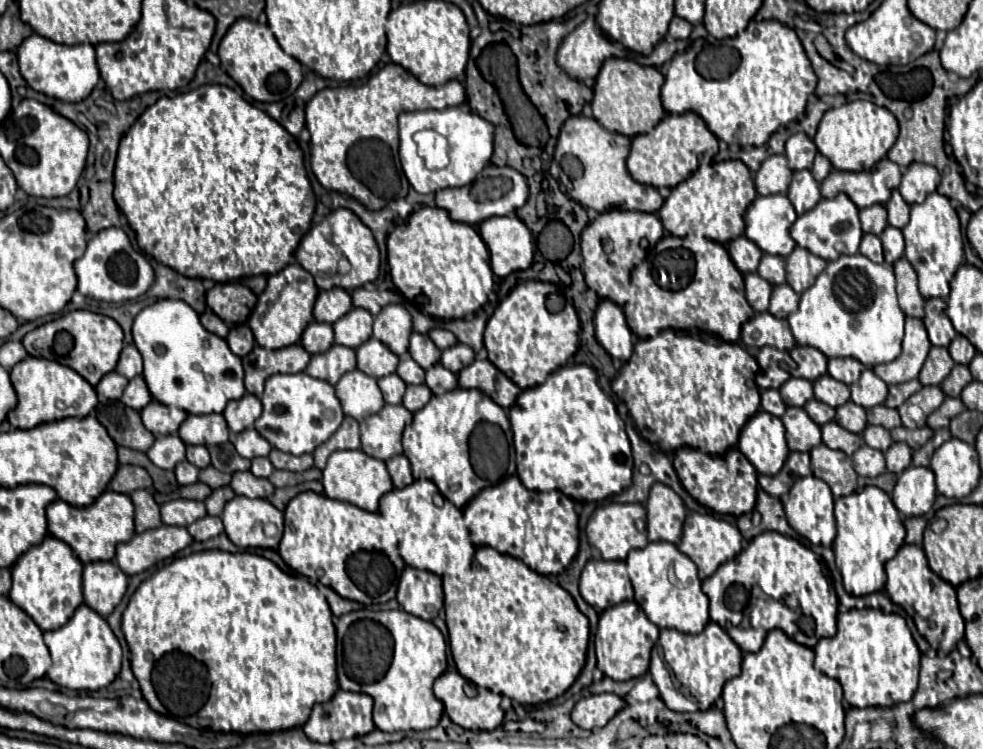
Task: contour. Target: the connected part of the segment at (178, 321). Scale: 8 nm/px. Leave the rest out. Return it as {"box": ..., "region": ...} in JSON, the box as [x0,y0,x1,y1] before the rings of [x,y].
{"box":[133,298,245,414],"region":[[[165,298],[143,308],[133,322],[133,340],[143,356],[143,378],[149,386],[149,392],[165,406],[177,406],[189,414],[211,414],[223,412],[229,400],[237,400],[245,394],[241,358],[229,350],[223,338],[207,332],[199,322],[199,314],[183,300]]]}

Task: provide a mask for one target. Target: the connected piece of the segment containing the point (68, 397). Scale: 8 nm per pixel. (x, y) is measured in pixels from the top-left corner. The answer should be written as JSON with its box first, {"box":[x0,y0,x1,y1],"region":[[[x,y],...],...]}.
{"box":[7,356,97,430],"region":[[[27,356],[19,364],[15,364],[11,370],[11,382],[19,396],[19,404],[7,414],[7,420],[13,428],[29,430],[43,422],[53,422],[61,418],[83,418],[97,406],[97,394],[93,386],[83,380],[73,368],[67,368],[55,360]]]}

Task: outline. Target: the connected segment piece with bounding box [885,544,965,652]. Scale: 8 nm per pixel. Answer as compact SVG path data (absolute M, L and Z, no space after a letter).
M903 544L895 554L895 558L891 558L885 564L885 572L887 572L885 584L887 596L895 604L905 608L905 612L913 618L921 636L931 644L931 648L951 652L957 646L957 642L963 640L965 630L963 618L957 608L957 594L951 584L947 584L929 568L923 548L915 544Z

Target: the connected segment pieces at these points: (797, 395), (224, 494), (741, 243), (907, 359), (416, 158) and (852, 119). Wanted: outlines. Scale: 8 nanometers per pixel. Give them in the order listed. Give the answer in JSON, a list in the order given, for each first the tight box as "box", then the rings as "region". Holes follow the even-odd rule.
[{"box":[779,378,813,406],"region":[[[791,378],[779,388],[779,392],[787,406],[805,406],[805,402],[813,398],[813,384],[809,380]]]},{"box":[205,486,233,516],"region":[[[223,486],[223,488],[217,488],[211,492],[211,496],[205,500],[205,506],[207,506],[207,514],[211,516],[219,516],[225,502],[229,502],[233,498],[233,490],[229,486]]]},{"box":[727,236,763,274],"region":[[[739,236],[735,240],[731,240],[727,244],[727,252],[733,260],[733,264],[739,268],[739,272],[747,274],[747,272],[755,272],[759,266],[759,260],[763,256],[761,248],[751,242],[747,236]]]},{"box":[871,316,931,384],"region":[[[909,316],[905,322],[905,338],[903,352],[893,362],[883,362],[873,366],[871,370],[885,380],[887,384],[901,384],[919,376],[919,370],[925,364],[931,342],[927,340],[927,330],[919,318]]]},{"box":[399,103,495,194],"region":[[[467,103],[445,108],[445,110],[423,110],[423,112],[401,112],[399,114],[399,160],[401,160],[401,168],[403,168],[409,184],[419,194],[429,194],[429,192],[437,192],[437,190],[451,188],[451,186],[471,184],[493,154],[493,138],[495,138],[493,124],[487,122],[485,118],[477,116]],[[425,128],[445,134],[445,138],[449,140],[451,162],[443,170],[429,170],[425,166],[425,160],[417,154],[417,144],[413,142],[411,136]]]},{"box":[813,100,899,172],"region":[[[855,100],[839,108],[827,110],[819,122],[819,130],[813,142],[817,144],[819,152],[831,160],[833,168],[859,172],[873,168],[881,158],[885,158],[889,148],[895,144],[897,134],[899,134],[899,124],[887,108],[881,108],[867,100]]]}]

